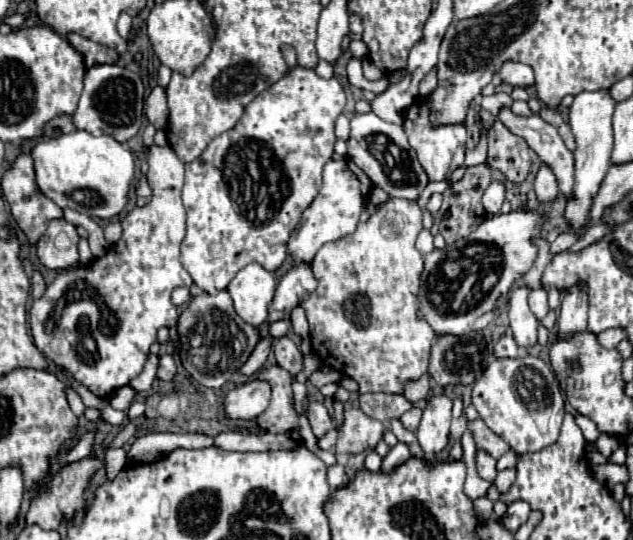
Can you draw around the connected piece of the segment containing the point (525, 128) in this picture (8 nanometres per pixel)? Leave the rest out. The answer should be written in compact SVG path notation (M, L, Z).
M502 107L498 113L498 119L518 137L522 137L534 151L536 155L552 169L556 175L560 193L566 199L574 197L574 157L566 149L564 141L560 139L558 131L540 119L538 115L530 117L520 117L512 113L512 109Z

